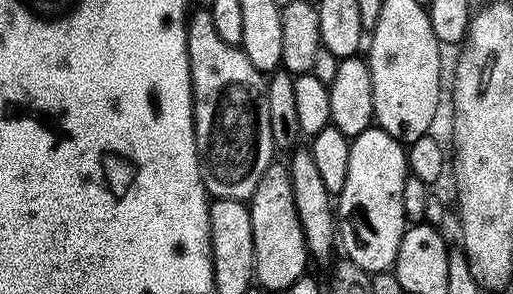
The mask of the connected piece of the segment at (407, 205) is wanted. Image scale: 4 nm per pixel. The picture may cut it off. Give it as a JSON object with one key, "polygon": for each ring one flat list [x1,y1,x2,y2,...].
{"polygon":[[374,128,352,139,347,184,339,196,339,238,345,241,348,261,371,275,392,271,407,229,405,214,410,223,420,223,429,196,431,200,430,187,411,177,406,147,386,130]]}

